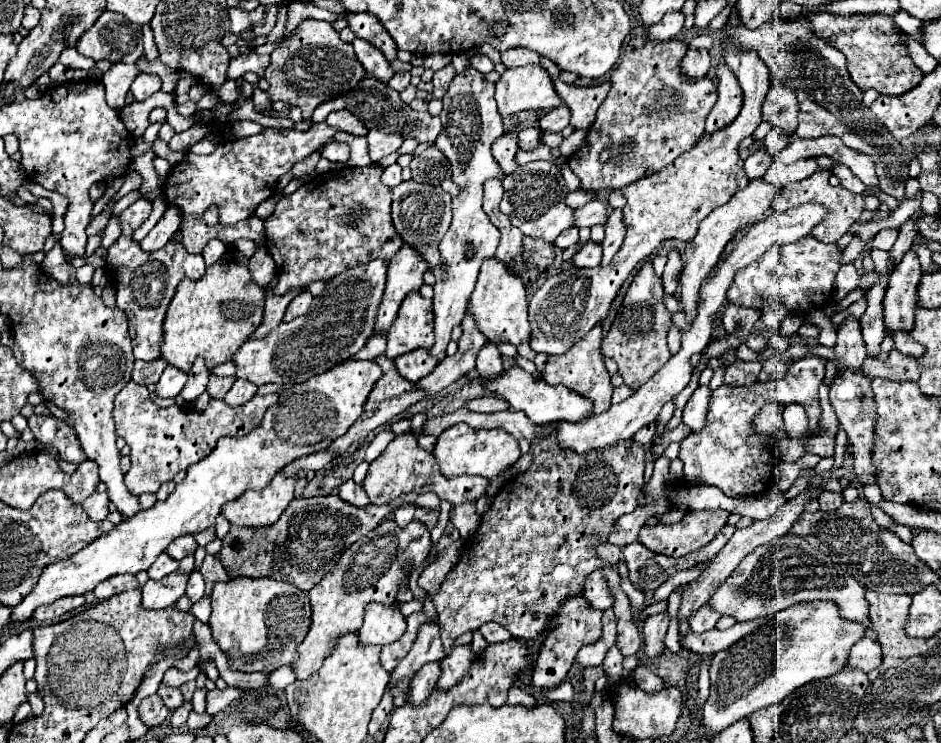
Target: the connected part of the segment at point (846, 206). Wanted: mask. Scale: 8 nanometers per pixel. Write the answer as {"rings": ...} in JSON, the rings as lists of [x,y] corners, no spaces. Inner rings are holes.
{"rings":[[[821,168],[810,179],[786,185],[780,191],[780,195],[772,201],[772,209],[774,211],[786,211],[786,209],[798,207],[802,203],[818,203],[818,205],[824,205],[826,209],[830,209],[828,223],[818,223],[818,227],[814,227],[814,231],[812,231],[812,237],[818,237],[818,241],[822,241],[822,243],[836,243],[848,231],[848,227],[854,221],[860,219],[860,213],[864,211],[864,199],[862,199],[862,195],[856,195],[856,193],[844,189],[844,187],[832,187],[829,183],[829,178],[830,171]]]}

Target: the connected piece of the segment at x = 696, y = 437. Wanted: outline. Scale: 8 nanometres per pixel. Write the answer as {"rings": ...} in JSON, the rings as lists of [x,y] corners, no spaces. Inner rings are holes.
{"rings":[[[806,355],[794,363],[788,363],[788,371],[782,379],[772,381],[756,381],[748,387],[732,387],[722,385],[712,391],[712,399],[706,413],[706,425],[702,431],[688,435],[680,443],[680,459],[684,463],[682,481],[684,485],[712,485],[720,487],[720,491],[728,497],[744,497],[762,493],[768,487],[768,481],[776,475],[776,461],[770,455],[772,443],[758,443],[750,445],[748,437],[756,435],[758,429],[754,427],[754,415],[762,409],[762,403],[798,403],[806,409],[808,415],[808,429],[800,437],[806,441],[808,437],[820,431],[820,401],[818,401],[818,387],[824,379],[824,359],[816,355]]]}

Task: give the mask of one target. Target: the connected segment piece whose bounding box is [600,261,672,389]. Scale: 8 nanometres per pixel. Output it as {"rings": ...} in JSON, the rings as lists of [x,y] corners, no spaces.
{"rings":[[[646,261],[642,269],[636,273],[632,285],[628,287],[622,311],[616,313],[616,319],[608,331],[608,335],[602,339],[602,355],[610,357],[618,363],[618,371],[624,377],[624,383],[638,389],[642,383],[646,383],[668,359],[670,359],[670,347],[668,347],[668,329],[672,325],[672,313],[664,305],[664,287],[662,279],[654,273],[652,263]]]}

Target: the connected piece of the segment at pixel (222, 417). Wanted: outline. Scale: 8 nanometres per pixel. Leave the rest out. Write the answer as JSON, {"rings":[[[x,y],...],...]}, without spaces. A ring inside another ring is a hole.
{"rings":[[[130,381],[114,399],[116,433],[130,447],[132,465],[130,471],[124,475],[128,491],[136,497],[140,497],[142,493],[156,493],[162,483],[172,481],[180,471],[186,471],[190,465],[208,457],[214,451],[216,441],[220,437],[246,435],[250,427],[258,427],[262,415],[268,407],[276,403],[276,399],[278,393],[256,395],[240,407],[230,407],[224,401],[210,399],[204,411],[182,411],[176,405],[160,409],[150,399],[148,389],[144,385]]]}

